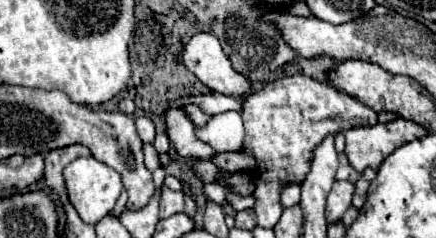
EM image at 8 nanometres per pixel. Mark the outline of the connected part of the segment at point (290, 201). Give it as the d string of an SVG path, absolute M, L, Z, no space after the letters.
M292 184L287 186L281 194L281 203L284 207L291 207L300 201L301 190L300 186Z

